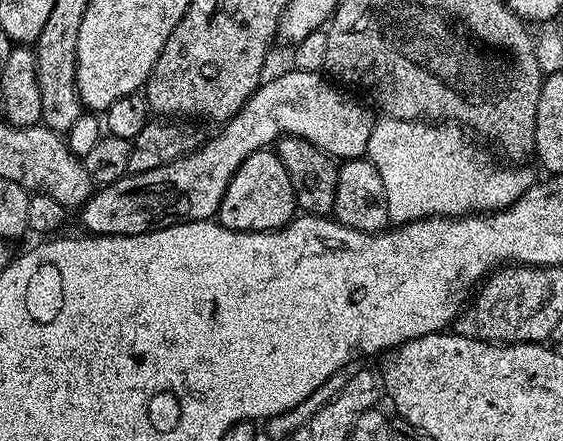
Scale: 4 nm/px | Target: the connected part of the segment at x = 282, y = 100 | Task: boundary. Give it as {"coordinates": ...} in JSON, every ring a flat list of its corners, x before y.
{"coordinates":[[289,68,286,74,281,74,270,82,269,79,262,81,242,110,224,123,218,129,221,131,210,142,209,139,202,141,200,150,170,162,167,166,151,168,151,172,128,173,118,182,102,185,86,200,85,205,80,207,81,222,89,229,86,231,90,235,135,236,180,222,204,222,212,219,220,211,223,196,243,160,247,160,247,156,257,150,272,147,278,138,284,138,287,134,315,144,315,148,319,148,334,160,364,159,369,153,369,141,375,121,374,111,368,105,360,106,351,95,341,91,344,89,340,85,334,84,328,77,321,77,325,76,316,70]]}

